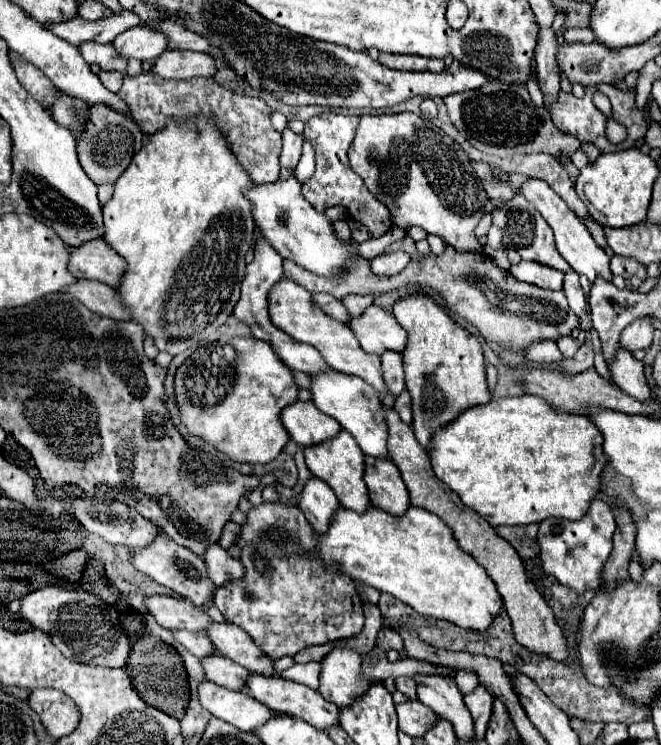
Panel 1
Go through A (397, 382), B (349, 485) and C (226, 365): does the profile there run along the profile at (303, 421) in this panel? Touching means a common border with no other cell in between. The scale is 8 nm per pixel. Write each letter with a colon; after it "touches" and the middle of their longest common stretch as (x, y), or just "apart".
A: apart
B: touches (323, 441)
C: touches (282, 420)

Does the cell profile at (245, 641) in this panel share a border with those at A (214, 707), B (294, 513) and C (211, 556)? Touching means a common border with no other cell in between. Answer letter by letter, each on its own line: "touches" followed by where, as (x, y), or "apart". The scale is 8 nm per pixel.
A: apart
B: touches (252, 639)
C: apart

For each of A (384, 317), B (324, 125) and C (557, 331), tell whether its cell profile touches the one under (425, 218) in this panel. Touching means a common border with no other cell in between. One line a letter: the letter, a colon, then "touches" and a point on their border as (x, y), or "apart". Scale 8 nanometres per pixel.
A: apart
B: touches (362, 178)
C: touches (464, 251)

